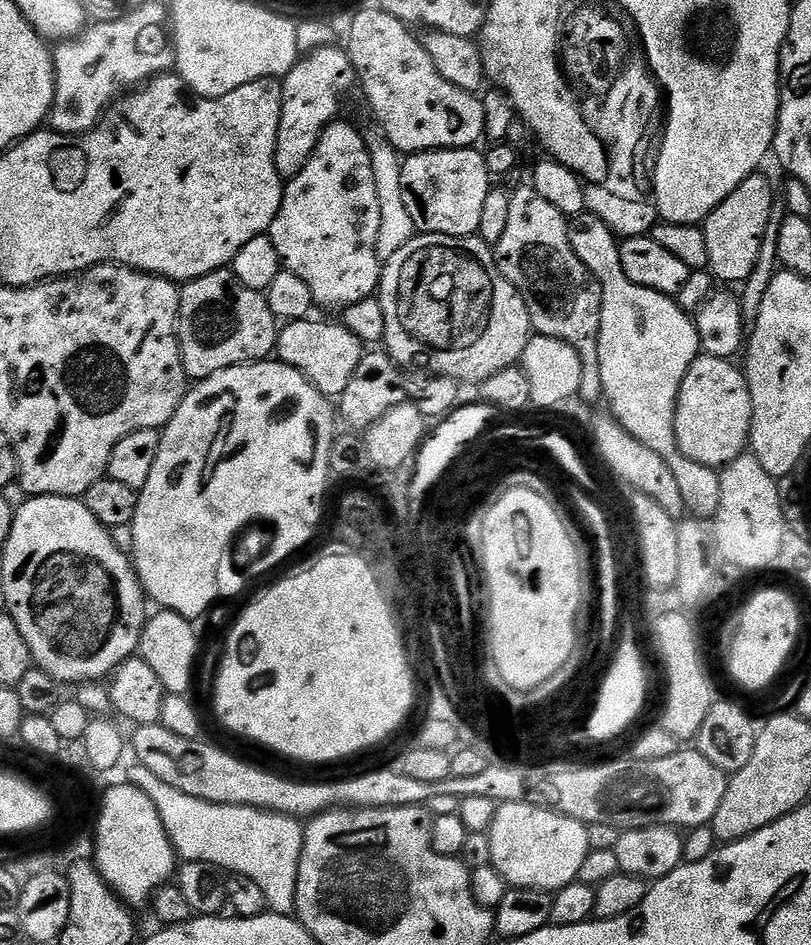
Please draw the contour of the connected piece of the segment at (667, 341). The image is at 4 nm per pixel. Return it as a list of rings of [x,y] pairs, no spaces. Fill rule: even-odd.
[[[583,212],[573,217],[569,223],[569,232],[575,254],[587,266],[602,290],[602,322],[599,323],[599,374],[602,378],[605,401],[608,400],[610,404],[609,411],[632,437],[638,438],[644,446],[654,450],[663,458],[666,466],[670,467],[674,478],[677,479],[685,511],[693,519],[711,521],[715,519],[721,506],[720,475],[715,469],[702,466],[701,463],[694,462],[693,459],[680,454],[676,438],[677,396],[689,366],[696,360],[701,349],[696,323],[673,297],[630,282],[630,278],[627,278],[622,267],[619,239],[596,215]]]

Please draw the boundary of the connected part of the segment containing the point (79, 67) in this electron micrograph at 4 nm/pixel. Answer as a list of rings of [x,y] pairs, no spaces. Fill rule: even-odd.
[[[145,2],[116,21],[89,23],[79,36],[55,45],[52,61],[56,71],[56,97],[50,113],[51,127],[65,134],[88,132],[108,107],[129,89],[173,67],[169,9],[165,5],[163,8],[160,4]]]

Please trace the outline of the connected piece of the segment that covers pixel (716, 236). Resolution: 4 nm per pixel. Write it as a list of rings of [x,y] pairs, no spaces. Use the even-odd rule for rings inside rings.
[[[757,174],[746,178],[746,182],[742,182],[742,186],[738,186],[738,190],[726,197],[702,222],[706,234],[707,271],[717,281],[725,280],[728,283],[725,285],[740,286],[750,278],[750,274],[754,274],[773,207],[772,184],[763,174]]]

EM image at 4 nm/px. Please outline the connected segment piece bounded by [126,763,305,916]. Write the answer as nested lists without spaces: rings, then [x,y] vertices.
[[[137,763],[126,776],[127,783],[142,789],[154,802],[158,814],[162,818],[162,826],[172,843],[177,857],[187,862],[197,860],[203,864],[213,864],[214,867],[228,874],[254,878],[258,886],[266,894],[266,902],[271,911],[280,916],[291,916],[296,910],[296,891],[298,890],[298,866],[304,845],[305,825],[292,816],[284,816],[281,812],[267,812],[264,808],[251,808],[241,804],[215,804],[202,798],[190,798],[190,794],[182,794],[182,790],[174,790],[162,778],[157,778],[146,766]]]

